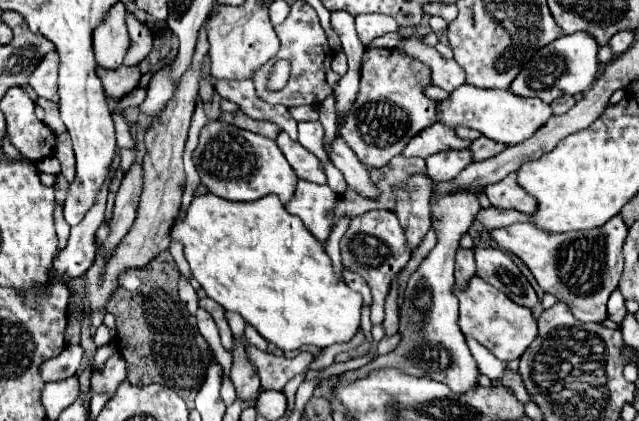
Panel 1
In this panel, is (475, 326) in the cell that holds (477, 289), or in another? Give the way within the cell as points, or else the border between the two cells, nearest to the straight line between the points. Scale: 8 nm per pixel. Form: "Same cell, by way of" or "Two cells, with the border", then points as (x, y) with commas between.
Same cell, by way of (478, 298)

